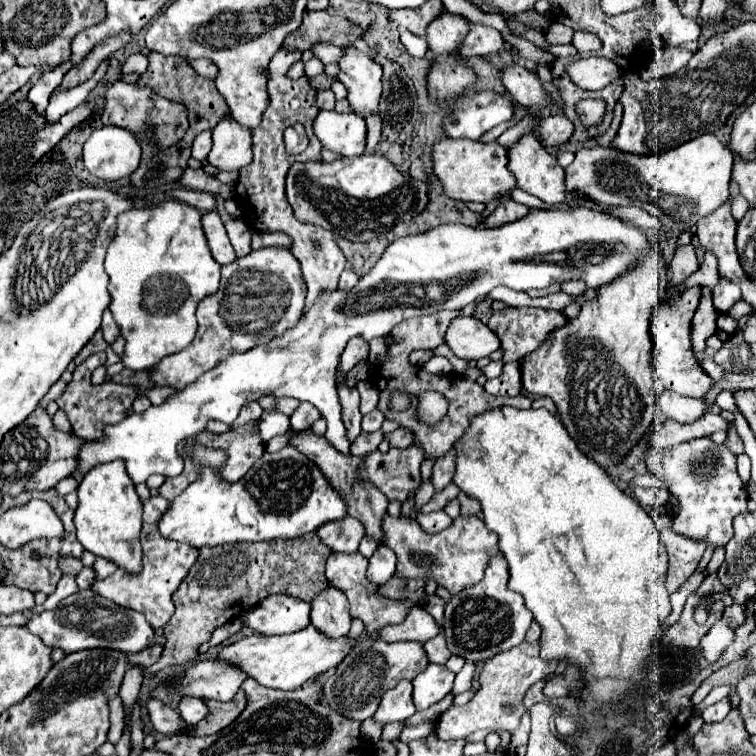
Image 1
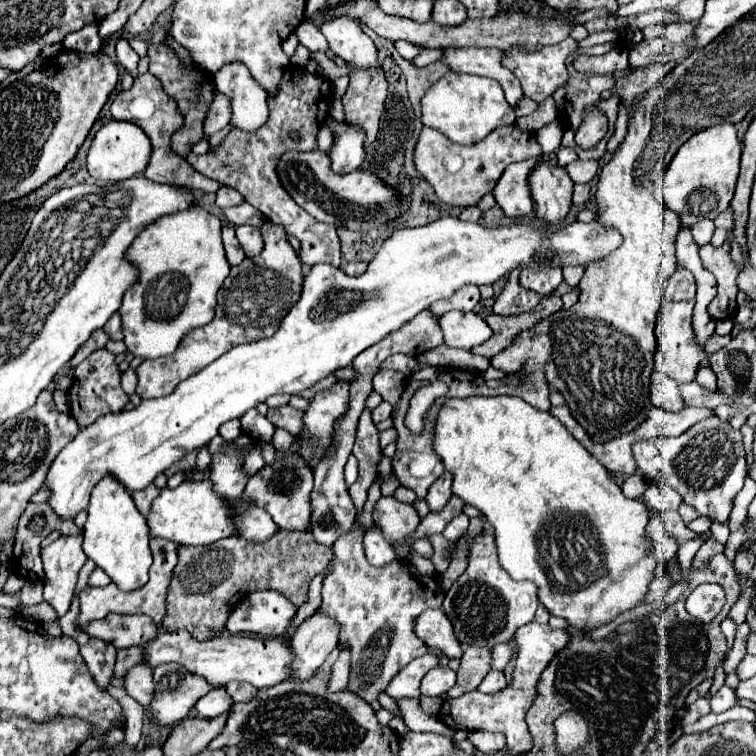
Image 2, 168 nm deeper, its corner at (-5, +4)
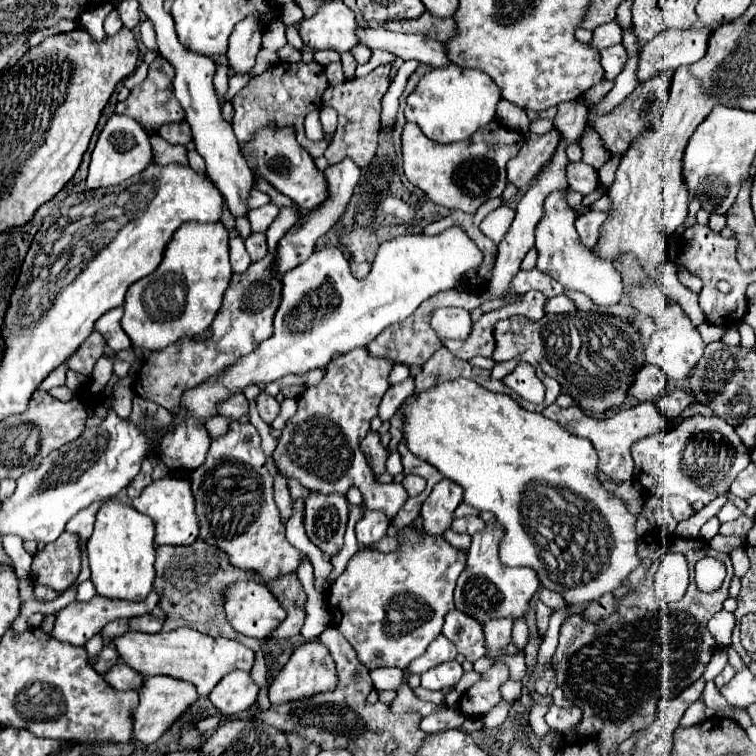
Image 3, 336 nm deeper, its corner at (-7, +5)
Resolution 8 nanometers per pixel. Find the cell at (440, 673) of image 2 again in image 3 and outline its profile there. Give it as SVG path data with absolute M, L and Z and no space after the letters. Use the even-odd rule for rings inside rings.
M450 661L450 663L440 663L438 667L434 667L434 671L426 671L426 675L422 675L422 687L430 689L430 691L440 691L446 687L454 687L462 677L462 667L458 661Z

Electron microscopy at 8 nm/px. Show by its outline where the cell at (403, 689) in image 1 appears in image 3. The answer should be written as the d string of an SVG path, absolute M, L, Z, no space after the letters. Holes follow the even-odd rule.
M438 635L438 637L428 645L426 653L420 655L418 659L414 659L404 671L408 671L410 675L422 675L422 673L426 673L428 669L432 669L432 667L436 667L436 665L440 665L440 663L444 663L444 661L456 659L456 655L458 655L456 647L454 647L448 639L444 639L444 635Z

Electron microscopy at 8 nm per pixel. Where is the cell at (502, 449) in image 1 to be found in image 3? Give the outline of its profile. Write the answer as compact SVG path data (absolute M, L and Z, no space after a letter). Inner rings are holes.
M456 379L450 383L440 383L420 395L412 395L406 403L404 403L404 427L402 433L406 437L408 449L422 457L424 461L432 463L446 479L452 479L454 483L458 483L464 489L464 503L476 507L478 511L490 511L496 515L496 521L504 527L504 535L500 539L500 561L508 567L530 567L536 571L540 583L544 589L550 589L558 595L562 595L562 599L566 601L566 605L582 605L588 607L596 601L600 601L602 595L606 593L614 593L616 589L624 587L624 583L628 581L628 575L642 563L642 559L638 557L638 533L636 533L636 515L628 511L626 503L616 497L614 493L610 493L608 489L604 489L604 485L598 479L598 455L592 447L592 443L588 439L578 439L576 435L570 435L566 429L562 429L556 421L546 419L542 413L532 413L526 411L520 403L516 403L510 395L502 395L502 393L492 393L486 391L482 387L478 387L474 381L468 379Z

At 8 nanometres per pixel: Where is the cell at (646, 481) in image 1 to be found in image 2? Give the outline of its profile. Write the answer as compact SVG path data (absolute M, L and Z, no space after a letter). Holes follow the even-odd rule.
M634 474L634 476L630 476L630 478L624 480L622 490L624 490L624 494L628 498L640 498L644 494L644 490L646 490L646 484L648 482L646 482L646 478L642 474Z

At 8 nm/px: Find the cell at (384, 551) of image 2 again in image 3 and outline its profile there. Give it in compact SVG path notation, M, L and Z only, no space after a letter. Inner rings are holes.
M366 511L364 517L356 523L356 539L364 547L372 547L378 543L390 527L390 519L382 515L382 511Z

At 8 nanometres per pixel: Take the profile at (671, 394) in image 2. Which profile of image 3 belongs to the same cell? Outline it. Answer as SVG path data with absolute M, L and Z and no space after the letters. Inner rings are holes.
M644 365L642 371L638 371L638 379L634 379L634 387L630 387L630 395L634 395L638 401L656 401L666 391L666 375L654 367Z

